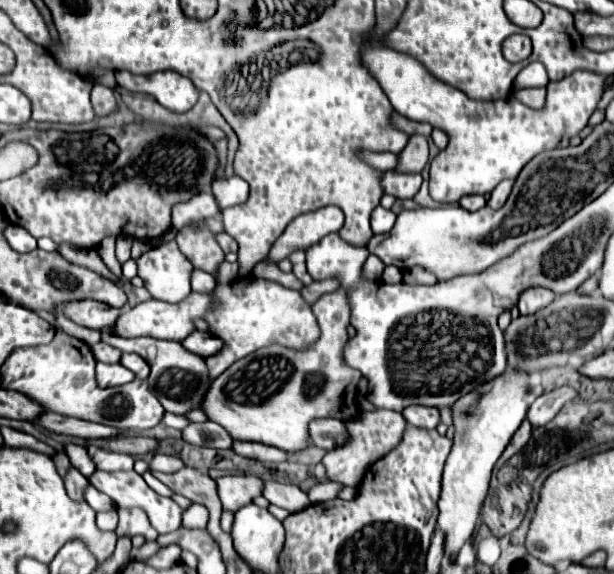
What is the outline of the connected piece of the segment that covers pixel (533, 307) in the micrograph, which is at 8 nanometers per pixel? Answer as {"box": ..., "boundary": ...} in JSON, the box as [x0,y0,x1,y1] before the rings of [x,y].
{"box":[518,286,554,314],"boundary":[[[534,286],[534,288],[528,288],[528,290],[524,290],[520,294],[518,308],[520,308],[520,314],[534,314],[542,306],[548,306],[552,300],[554,300],[554,292],[552,290]]]}

